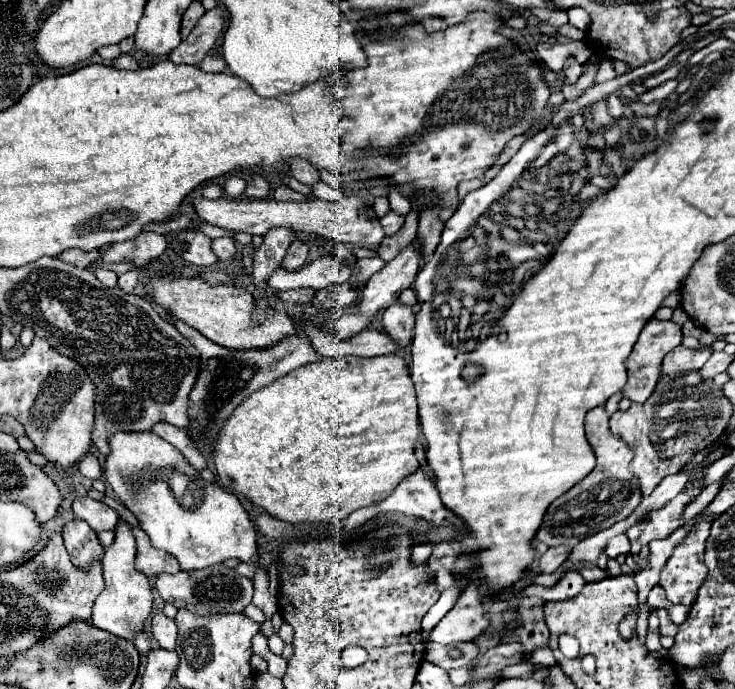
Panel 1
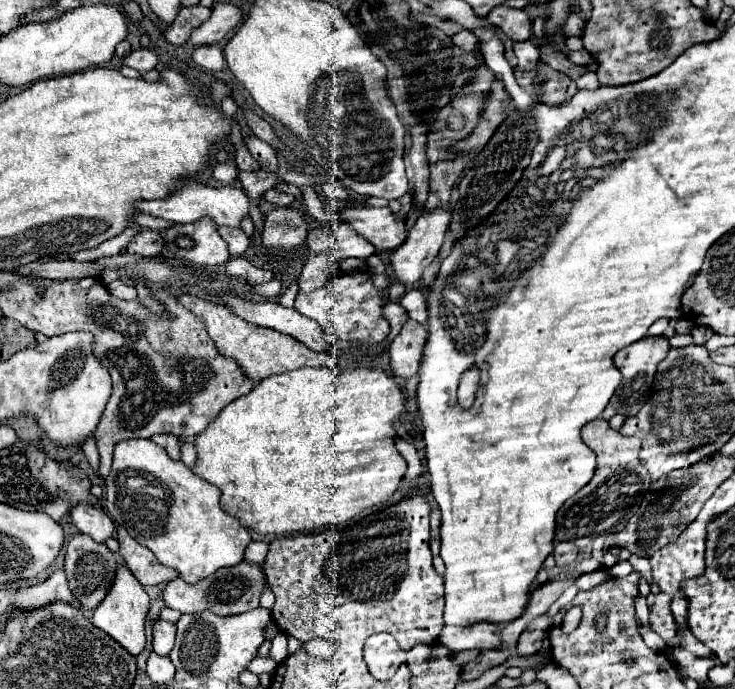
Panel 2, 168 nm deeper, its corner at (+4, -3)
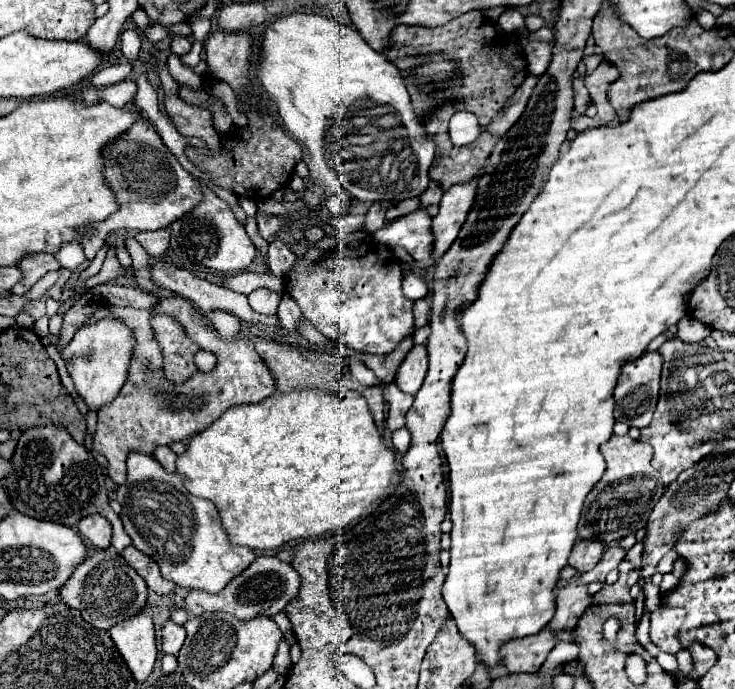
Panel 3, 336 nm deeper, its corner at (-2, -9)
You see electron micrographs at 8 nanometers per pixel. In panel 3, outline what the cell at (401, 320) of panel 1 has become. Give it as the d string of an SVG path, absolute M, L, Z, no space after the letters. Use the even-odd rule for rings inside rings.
M415 346L399 366L395 384L401 392L415 396L427 374L427 348Z

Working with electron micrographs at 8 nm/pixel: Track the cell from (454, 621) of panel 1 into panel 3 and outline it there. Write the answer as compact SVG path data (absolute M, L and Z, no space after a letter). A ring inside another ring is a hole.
M545 628L539 636L527 636L527 640L511 640L503 644L503 666L509 672L537 672L555 644L551 628Z

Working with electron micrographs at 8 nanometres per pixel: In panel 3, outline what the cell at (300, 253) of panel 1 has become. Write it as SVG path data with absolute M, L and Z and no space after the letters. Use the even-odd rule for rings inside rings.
M257 288L249 294L249 306L265 316L275 316L277 314L277 306L281 300L273 300L273 290L267 288Z

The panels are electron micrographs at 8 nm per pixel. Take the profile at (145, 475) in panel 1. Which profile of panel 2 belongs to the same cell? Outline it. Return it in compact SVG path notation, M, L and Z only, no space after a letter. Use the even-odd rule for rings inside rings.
M125 440L115 446L105 490L105 506L113 522L129 530L161 564L175 568L189 584L199 582L219 568L239 564L251 542L251 532L235 516L221 510L219 488L193 474L183 462L171 460L151 440Z

